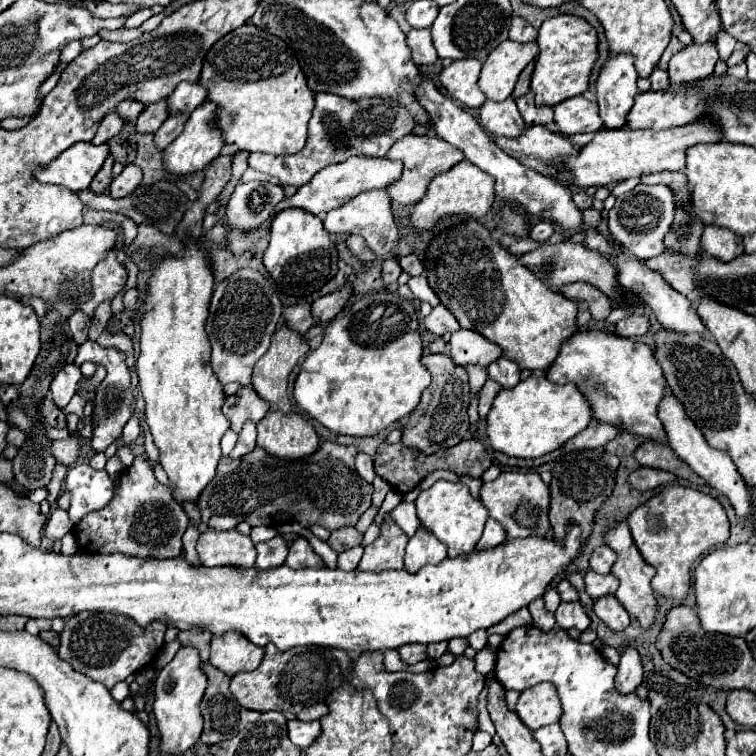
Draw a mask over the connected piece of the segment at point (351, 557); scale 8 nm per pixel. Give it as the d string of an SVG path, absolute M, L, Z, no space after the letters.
M358 545L338 555L338 568L344 571L355 570L363 556L364 547Z

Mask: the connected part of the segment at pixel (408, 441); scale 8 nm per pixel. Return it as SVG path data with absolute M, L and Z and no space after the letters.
M426 354L422 364L432 374L432 384L422 392L422 400L414 414L408 418L408 424L402 434L402 442L410 448L416 448L424 454L434 454L444 448L456 446L468 436L468 406L470 406L470 386L468 374L462 366L456 366L446 354Z

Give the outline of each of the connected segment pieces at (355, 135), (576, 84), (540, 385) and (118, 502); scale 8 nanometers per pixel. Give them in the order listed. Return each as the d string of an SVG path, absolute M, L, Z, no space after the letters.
M316 94L314 114L308 124L308 142L306 146L290 156L272 156L272 154L250 154L248 166L266 172L270 176L280 178L280 184L306 184L316 172L330 164L338 164L350 156L368 154L368 156L386 156L396 140L406 134L412 134L416 126L414 116L404 110L404 104L396 104L396 100L380 100L380 98L364 98L364 100L348 100L334 94Z
M554 16L546 20L538 32L540 54L532 74L532 92L536 94L538 106L556 106L562 100L580 96L588 90L594 62L598 60L598 36L596 30L578 16Z
M532 374L510 390L500 390L488 414L490 444L516 458L540 458L564 446L592 420L592 406L574 384L554 384L544 374Z
M136 456L134 464L120 476L120 488L110 504L84 516L74 526L78 546L86 554L126 554L136 558L176 558L182 552L182 536L188 528L188 516L182 504L174 500L170 488L160 484L150 462Z

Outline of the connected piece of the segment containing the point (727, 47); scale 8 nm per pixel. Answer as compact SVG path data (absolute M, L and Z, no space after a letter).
M720 30L720 32L718 32L718 38L716 38L716 44L718 44L720 58L722 58L722 60L728 60L728 56L734 52L736 38L734 38L734 36L728 36L728 32Z

